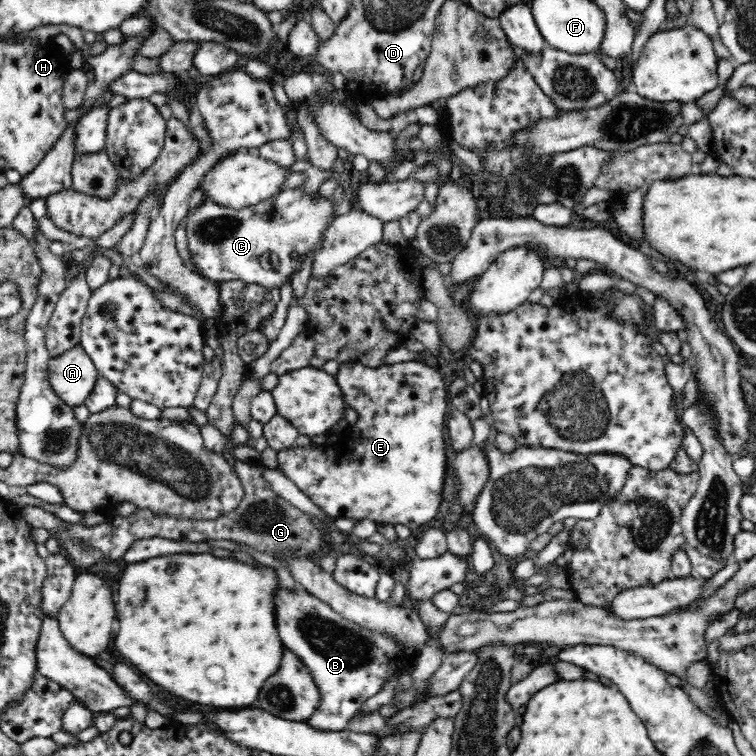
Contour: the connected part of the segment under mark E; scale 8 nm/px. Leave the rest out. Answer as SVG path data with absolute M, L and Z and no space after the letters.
M422 360L408 362L400 362L400 364L392 364L392 366L382 366L376 368L366 368L361 364L340 364L339 373L336 376L338 385L341 387L347 405L350 409L356 410L360 419L354 426L350 426L347 433L339 435L340 441L334 443L327 443L323 446L310 447L308 449L293 447L289 450L282 450L278 453L279 465L277 469L290 477L310 500L317 504L326 514L333 519L347 518L347 519L367 519L377 525L398 523L406 525L408 529L418 529L425 526L432 519L438 516L438 510L442 506L442 496L444 497L444 490L446 482L450 482L451 474L451 456L446 451L446 436L444 436L444 419L448 418L450 405L447 388L444 386L442 376L432 370L432 367L426 366Z

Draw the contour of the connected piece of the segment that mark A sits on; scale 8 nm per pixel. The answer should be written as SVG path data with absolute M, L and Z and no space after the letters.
M80 344L49 360L50 389L68 407L84 404L98 377L97 368Z

